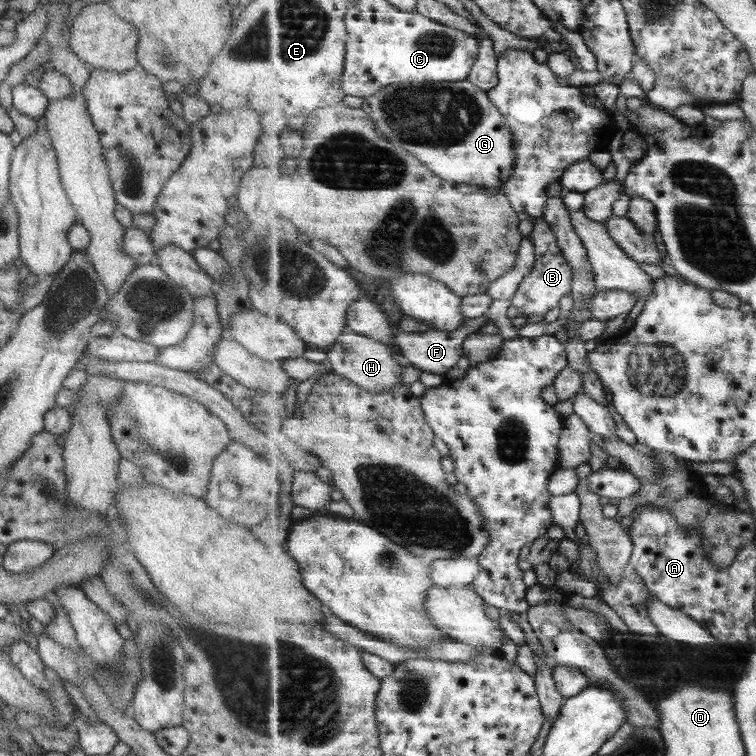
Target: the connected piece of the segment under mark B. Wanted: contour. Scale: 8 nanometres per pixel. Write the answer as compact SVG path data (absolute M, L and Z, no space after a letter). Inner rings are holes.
M535 219L529 240L535 246L535 263L530 273L523 277L512 302L523 316L536 314L545 317L548 312L559 306L561 298L572 294L574 289L574 268L565 258L552 226L544 219Z

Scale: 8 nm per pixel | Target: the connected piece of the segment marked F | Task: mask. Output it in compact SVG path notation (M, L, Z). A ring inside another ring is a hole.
M487 312L476 318L468 318L465 324L453 332L445 332L433 328L420 333L409 333L400 331L396 336L397 346L401 351L402 358L410 362L413 367L419 368L420 371L440 375L445 377L445 374L461 360L464 354L464 342L470 334L479 332L481 326L485 326L490 318Z

